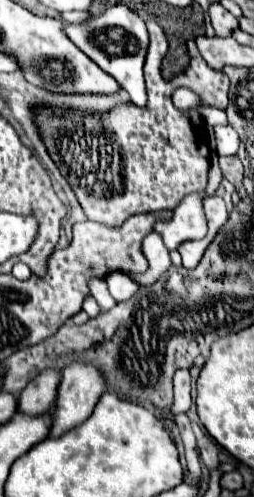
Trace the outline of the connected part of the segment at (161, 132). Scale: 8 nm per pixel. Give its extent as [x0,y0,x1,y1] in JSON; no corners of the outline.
[38,21,228,227]

